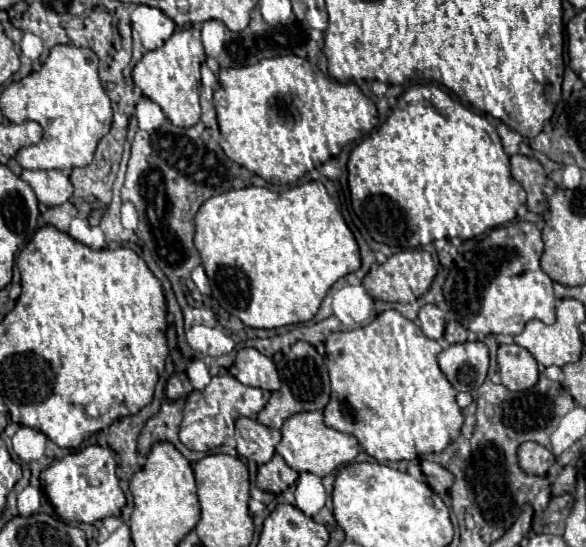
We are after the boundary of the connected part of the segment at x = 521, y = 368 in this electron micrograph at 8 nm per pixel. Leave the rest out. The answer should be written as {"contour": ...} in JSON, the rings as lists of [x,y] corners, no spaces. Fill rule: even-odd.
{"contour":[[[518,344],[498,348],[498,372],[502,384],[512,392],[528,390],[538,382],[538,364],[534,356]]]}

